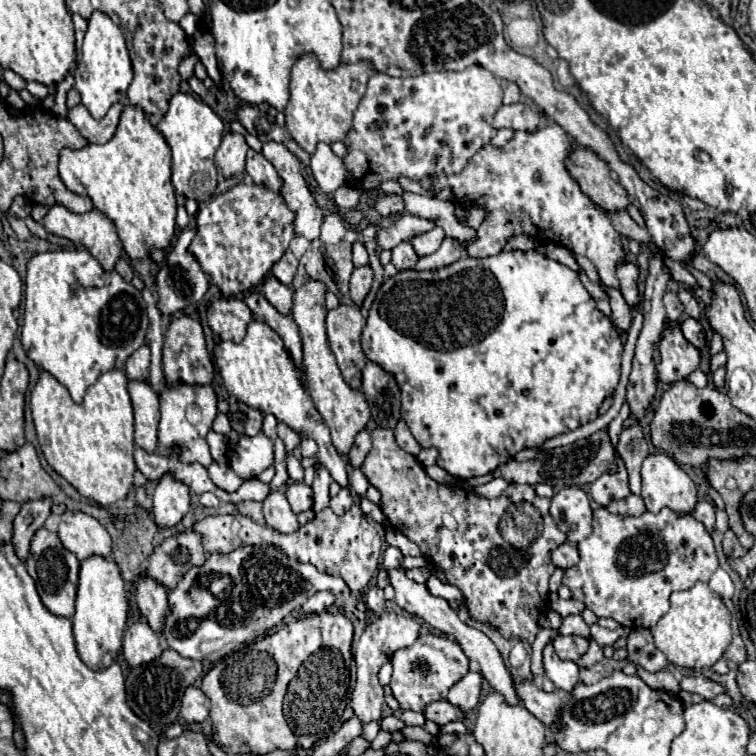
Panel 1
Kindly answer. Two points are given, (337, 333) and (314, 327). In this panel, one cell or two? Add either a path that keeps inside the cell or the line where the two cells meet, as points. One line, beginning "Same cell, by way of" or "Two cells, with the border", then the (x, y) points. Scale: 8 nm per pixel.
Two cells, with the border (327, 311), (327, 316), (325, 317), (325, 337), (328, 339), (329, 351), (332, 351), (333, 359), (336, 359), (345, 383), (354, 390), (361, 389)

